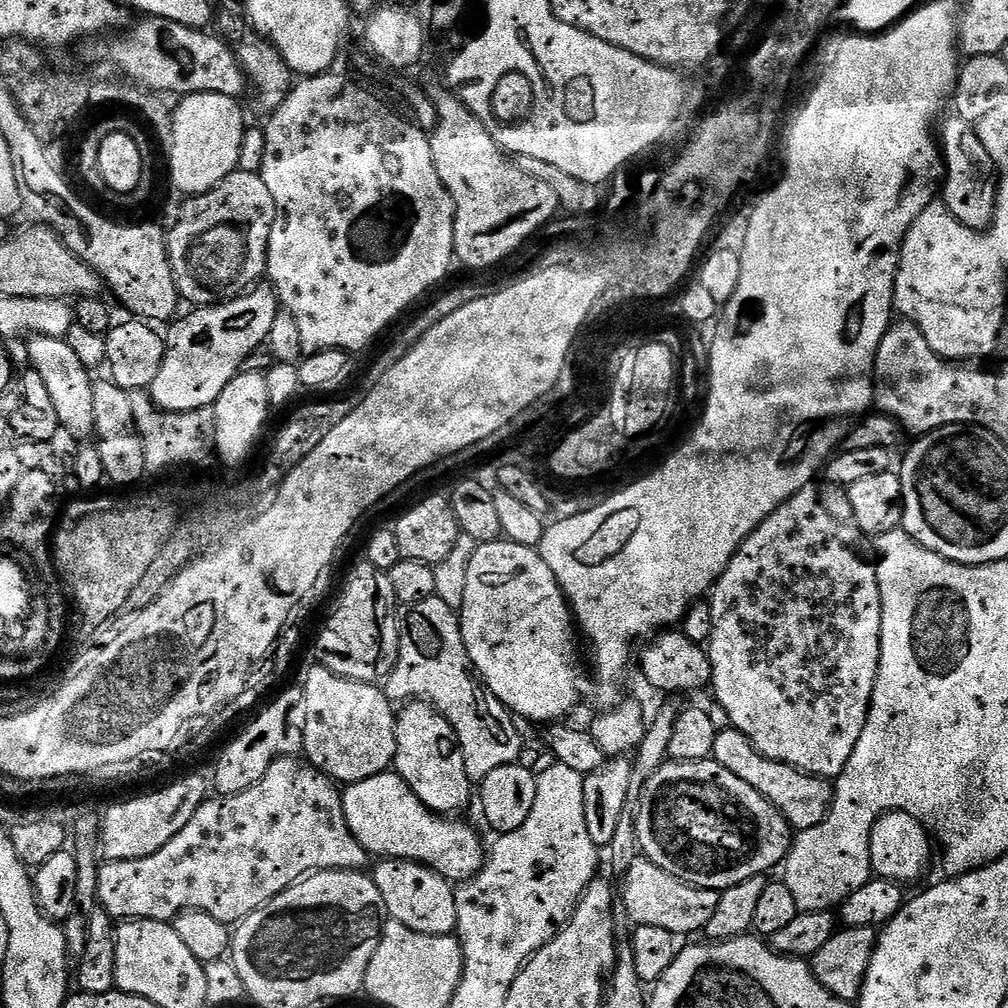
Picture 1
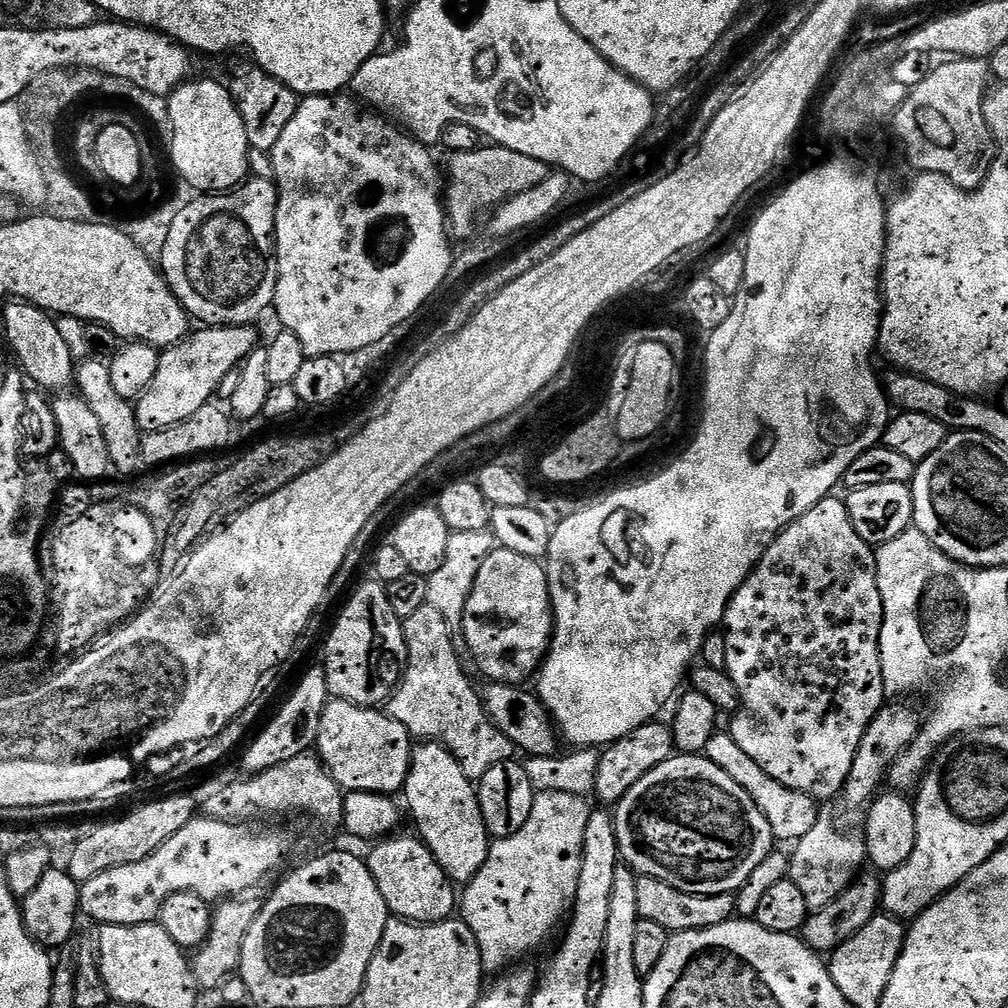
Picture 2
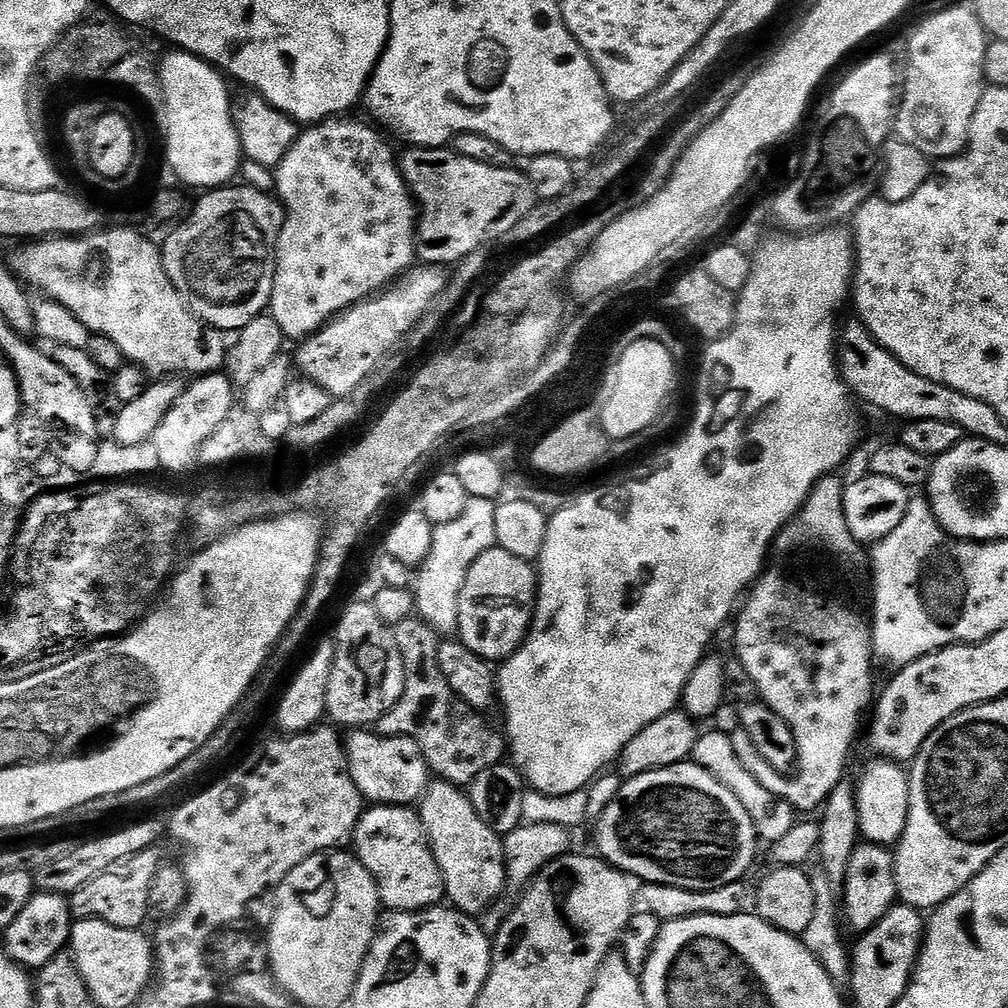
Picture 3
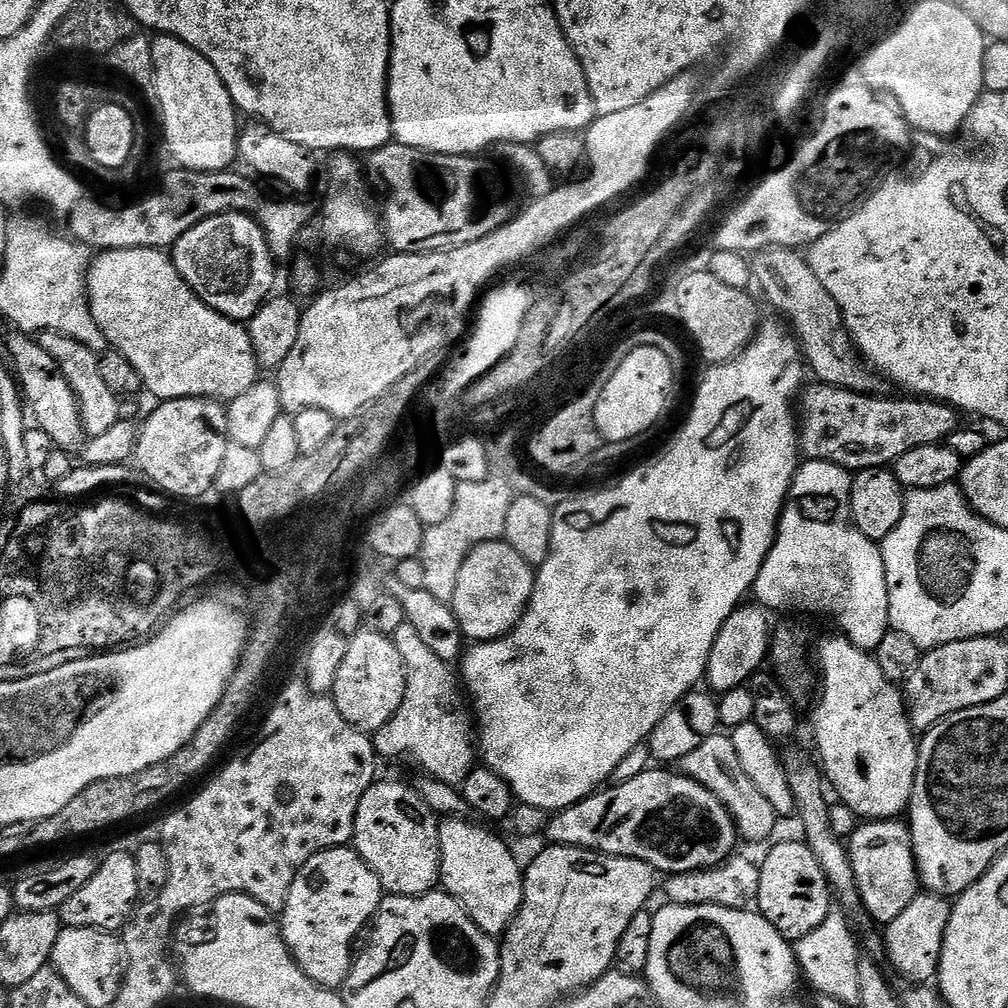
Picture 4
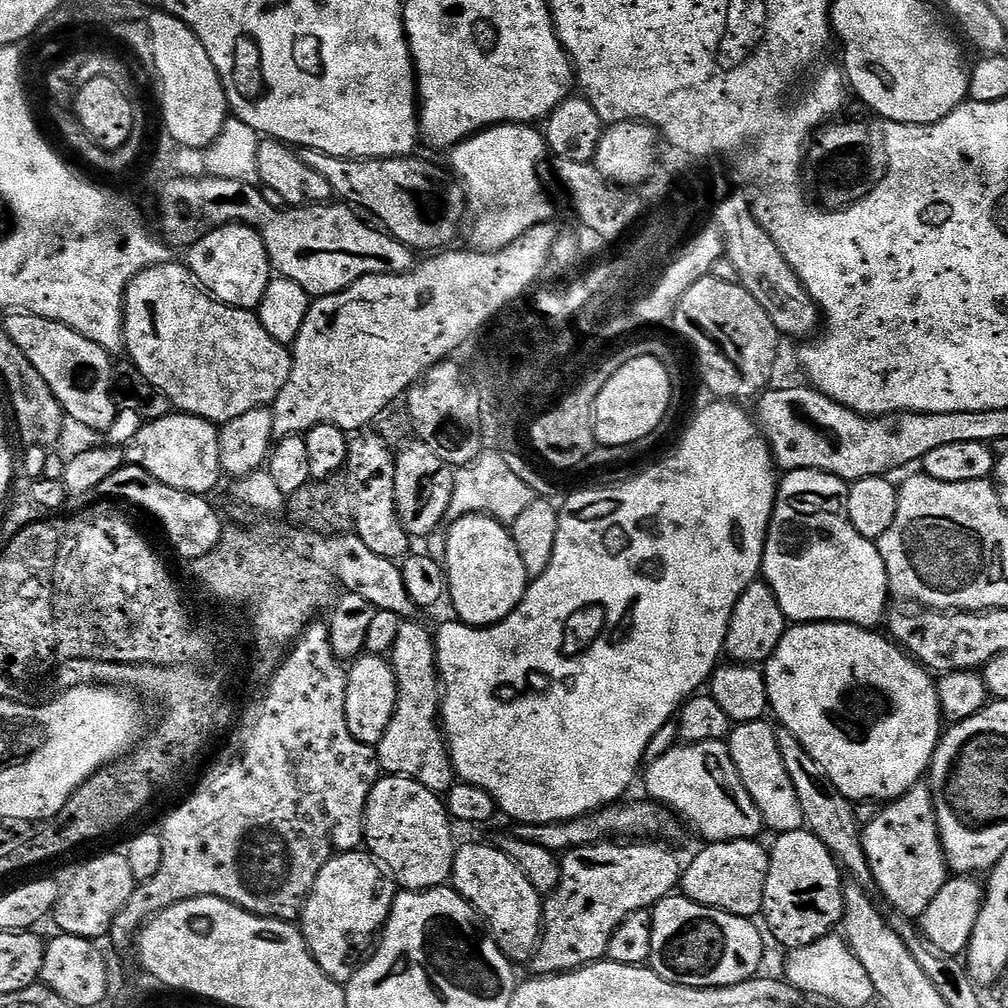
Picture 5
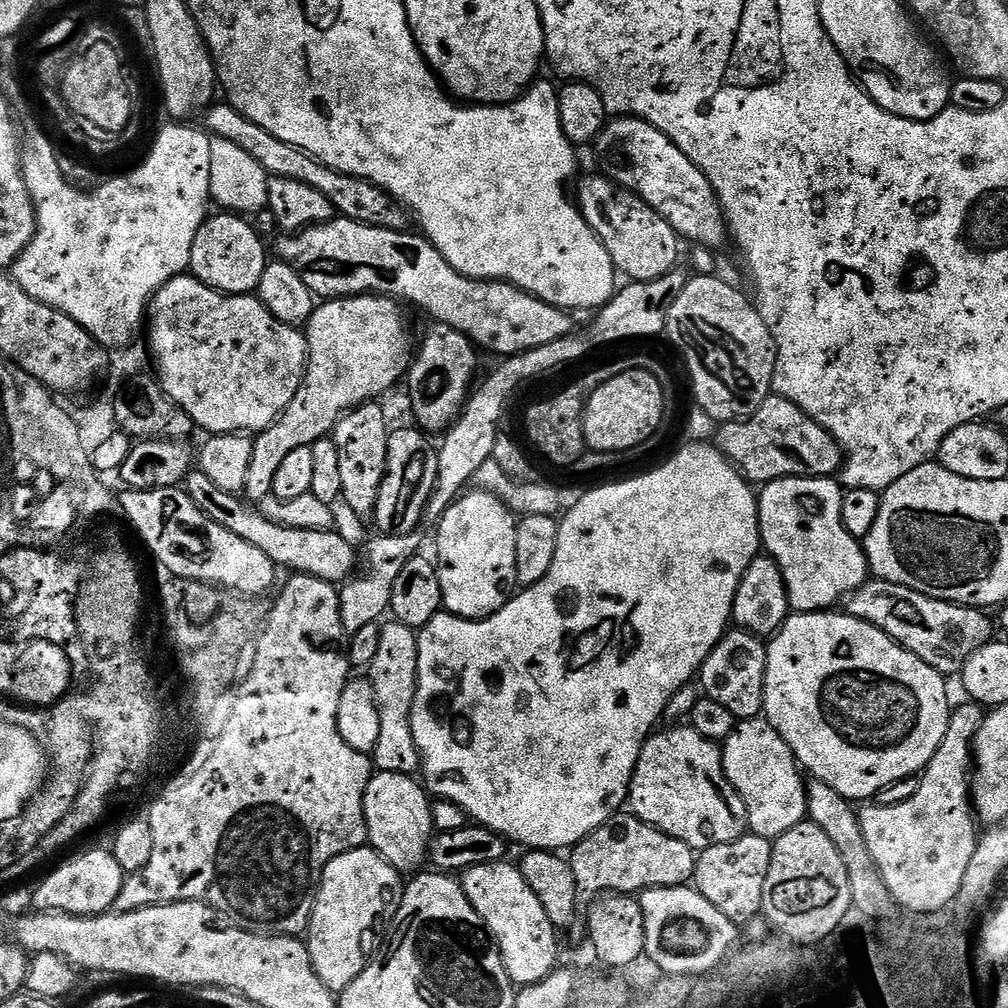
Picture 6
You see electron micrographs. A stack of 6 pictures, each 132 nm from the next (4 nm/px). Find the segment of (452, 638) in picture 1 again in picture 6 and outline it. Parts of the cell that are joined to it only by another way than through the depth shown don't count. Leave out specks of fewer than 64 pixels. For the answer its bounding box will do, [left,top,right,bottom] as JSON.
[366,619,422,776]

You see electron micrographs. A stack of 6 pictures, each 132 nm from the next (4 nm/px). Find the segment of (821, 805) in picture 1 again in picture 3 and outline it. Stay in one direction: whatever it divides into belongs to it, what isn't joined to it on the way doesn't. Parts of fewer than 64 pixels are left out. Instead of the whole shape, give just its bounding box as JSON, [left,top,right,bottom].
[691,730,798,845]

